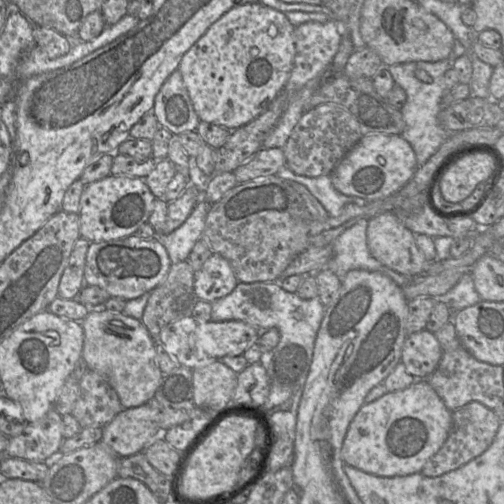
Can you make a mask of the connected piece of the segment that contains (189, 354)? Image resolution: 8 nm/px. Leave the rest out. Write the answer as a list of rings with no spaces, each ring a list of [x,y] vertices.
[[[185,317],[164,326],[158,342],[181,365],[190,369],[205,366],[225,356],[239,356],[258,339],[258,329],[243,321],[198,321]]]

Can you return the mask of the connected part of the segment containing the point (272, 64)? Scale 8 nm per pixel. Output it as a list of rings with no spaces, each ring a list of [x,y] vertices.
[[[260,2],[235,6],[215,21],[183,55],[178,67],[199,119],[235,130],[264,113],[290,76],[295,55],[294,29],[283,12]]]

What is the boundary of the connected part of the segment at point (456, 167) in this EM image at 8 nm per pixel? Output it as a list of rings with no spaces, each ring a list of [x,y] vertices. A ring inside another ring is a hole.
[[[470,153],[454,159],[438,179],[443,198],[450,203],[467,198],[477,184],[488,177],[492,168],[492,158],[483,153]]]

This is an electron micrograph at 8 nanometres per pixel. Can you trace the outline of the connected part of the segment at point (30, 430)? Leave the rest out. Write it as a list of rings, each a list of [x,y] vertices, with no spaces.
[[[51,409],[41,419],[27,423],[21,434],[9,438],[6,456],[50,466],[51,461],[60,454],[64,440],[62,431],[62,416]]]

